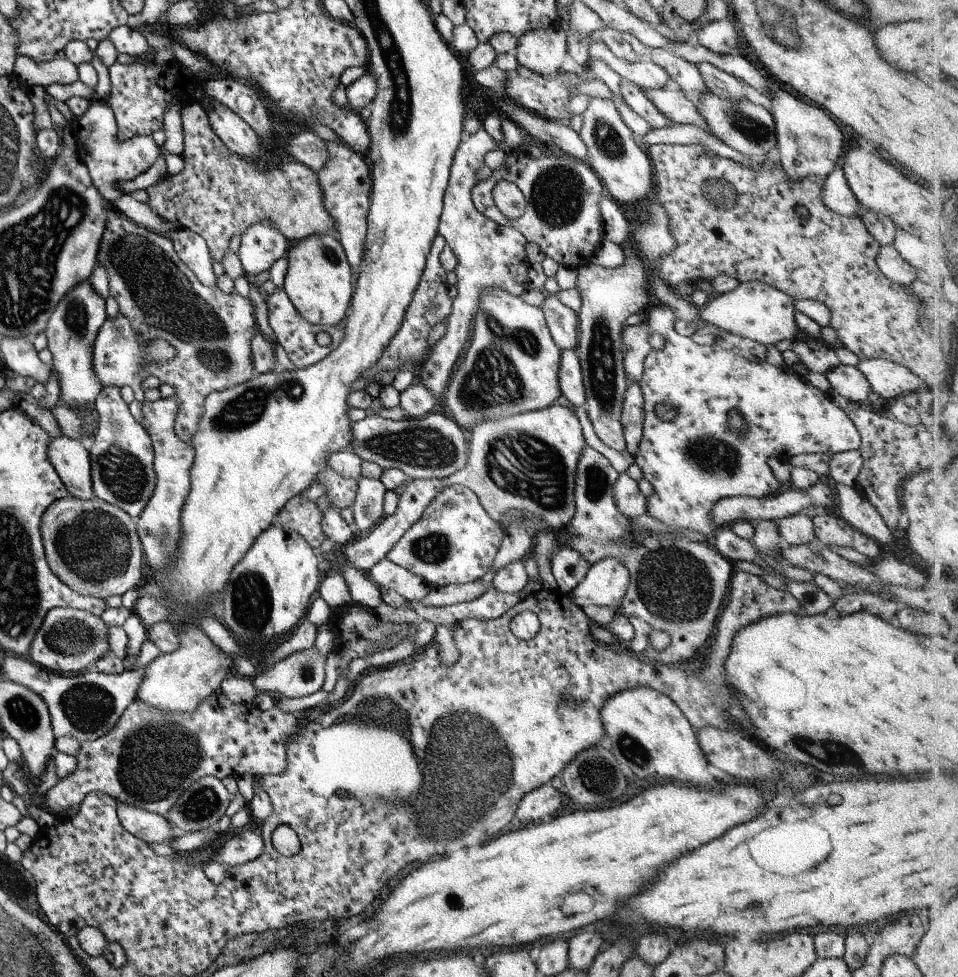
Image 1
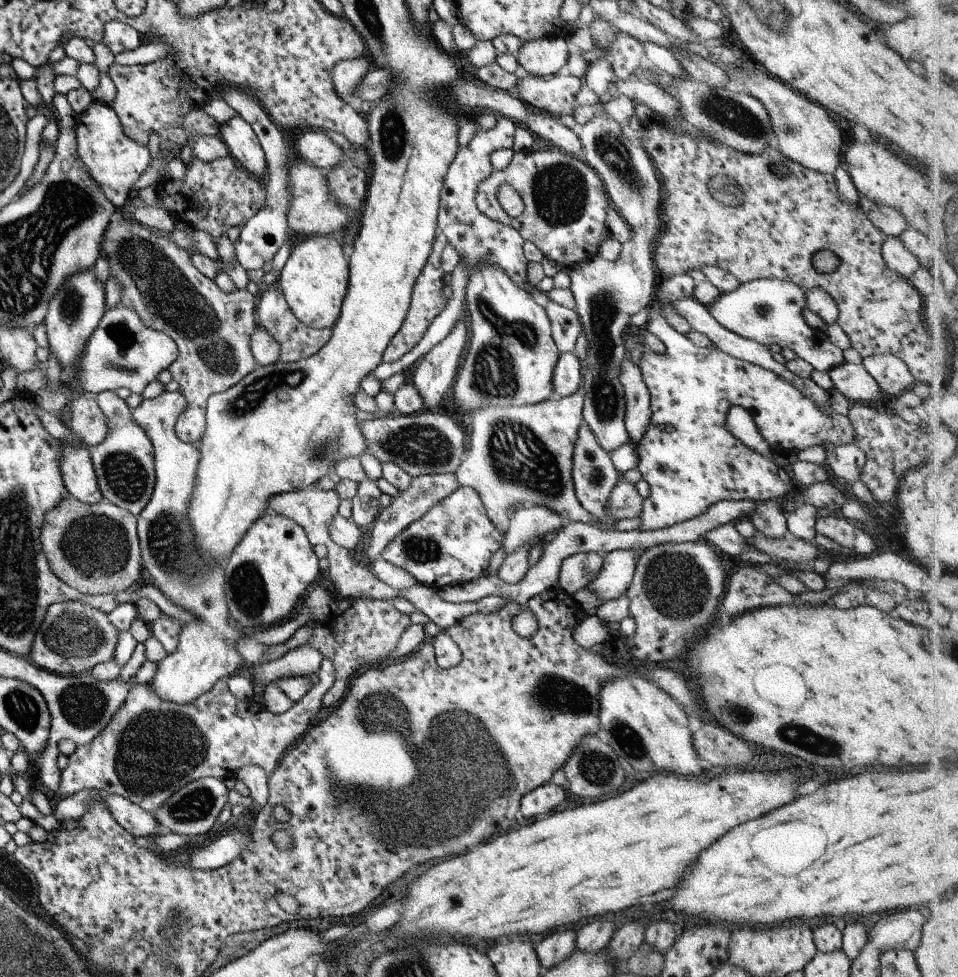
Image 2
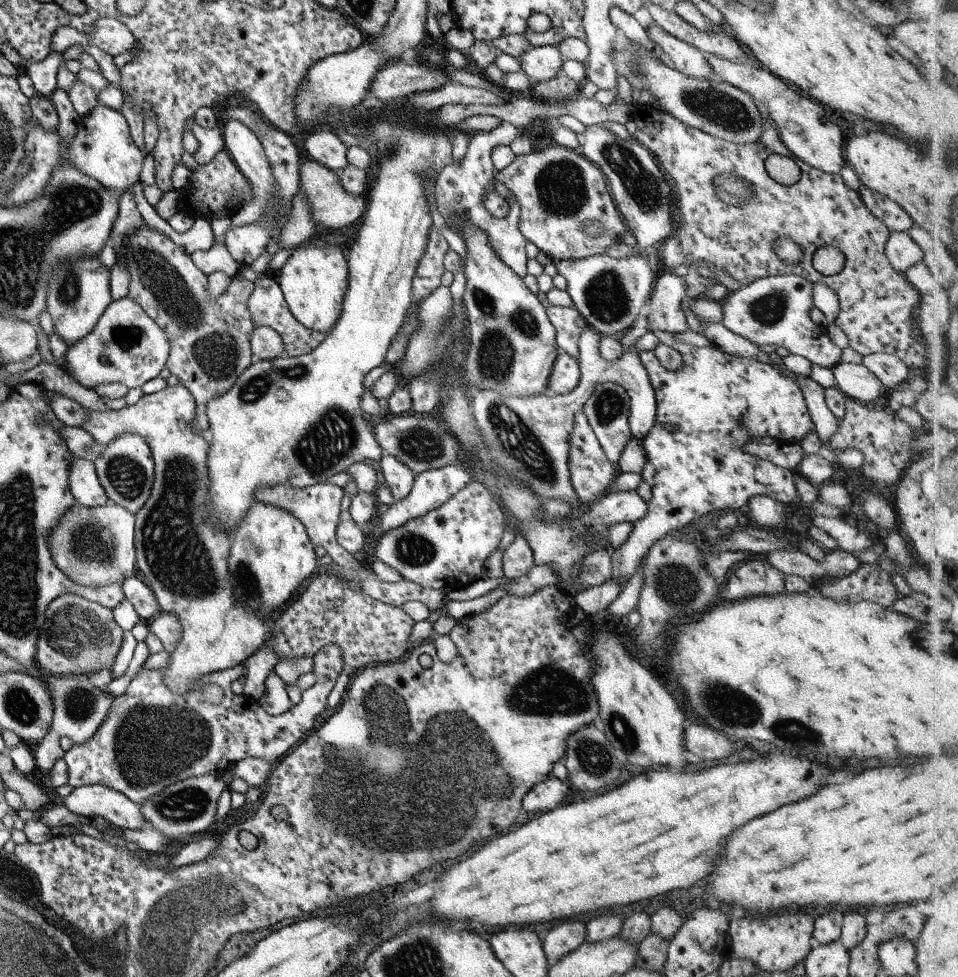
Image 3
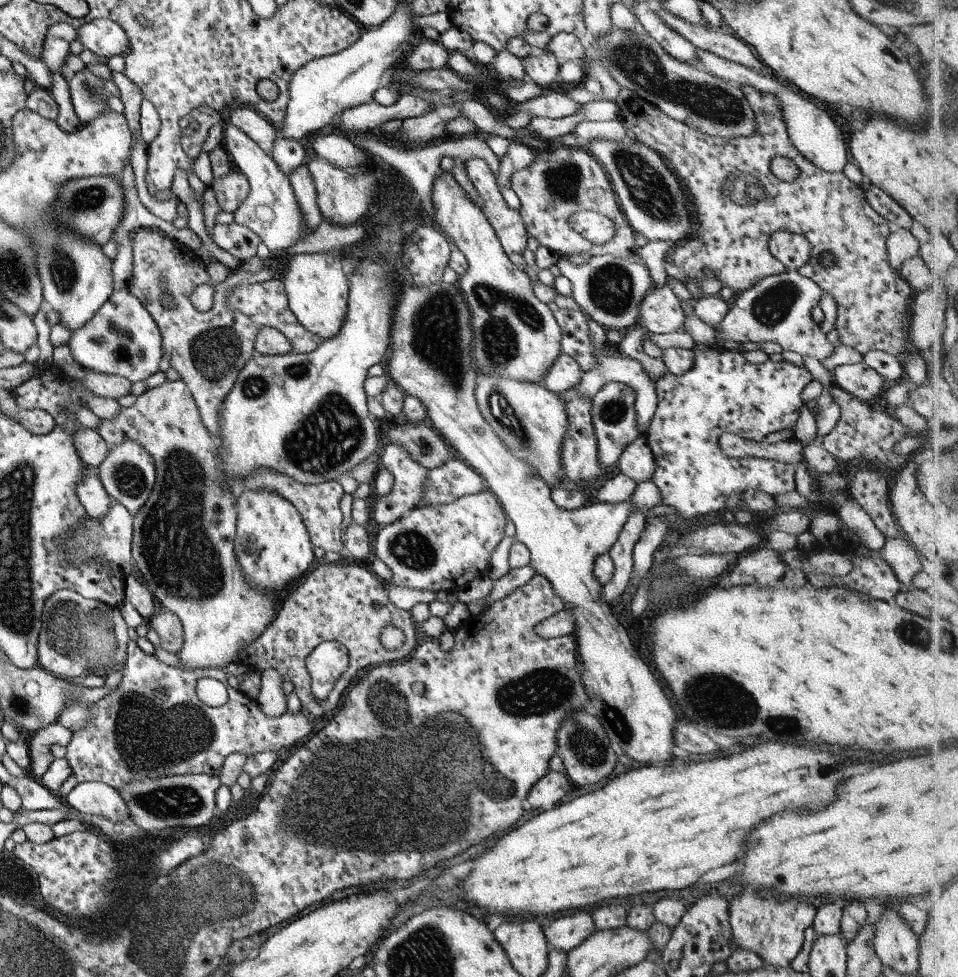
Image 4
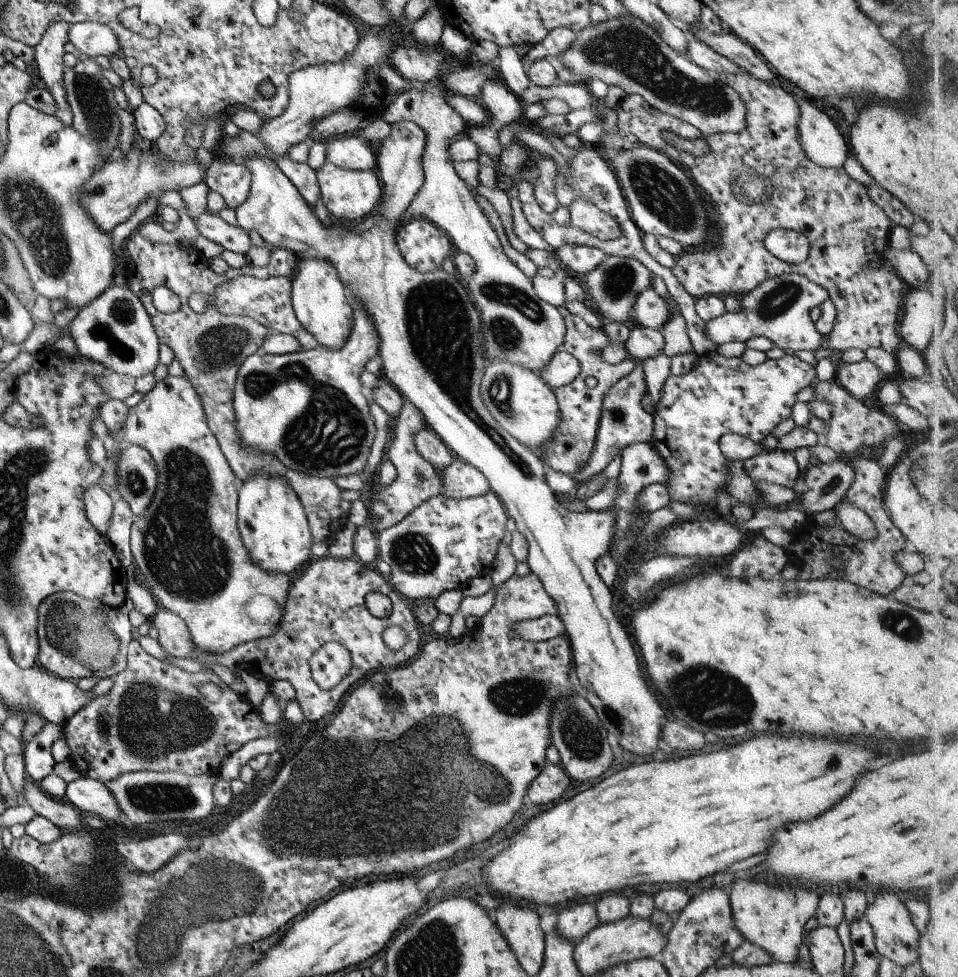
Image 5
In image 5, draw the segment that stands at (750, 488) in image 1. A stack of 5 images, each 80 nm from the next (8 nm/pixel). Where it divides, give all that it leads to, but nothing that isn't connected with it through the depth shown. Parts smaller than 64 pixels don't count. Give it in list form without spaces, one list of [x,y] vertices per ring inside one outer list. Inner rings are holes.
[[[717,352],[698,356],[693,368],[682,376],[670,375],[659,392],[653,418],[651,446],[665,464],[668,500],[691,504],[695,509],[713,508],[716,504],[716,492],[725,490],[727,484],[727,460],[720,452],[718,441],[723,434],[737,433],[748,435],[756,443],[762,441],[782,420],[791,416],[791,408],[797,401],[796,394],[807,390],[817,378],[816,368],[801,362],[794,354],[785,354],[779,360],[765,360],[758,366],[747,366],[740,357],[727,358]],[[779,448],[773,452],[761,453],[743,461],[743,472],[751,482],[763,480],[769,484],[777,484],[781,488],[793,488],[798,476],[798,468],[791,452]]]

